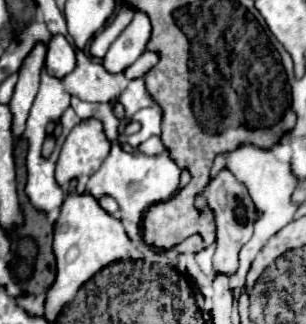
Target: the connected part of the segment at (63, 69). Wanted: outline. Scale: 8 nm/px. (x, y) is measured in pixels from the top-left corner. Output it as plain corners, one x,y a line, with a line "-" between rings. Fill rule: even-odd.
54,35
46,51
46,71
58,79
66,77
76,67
74,47
62,35

